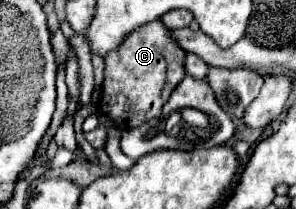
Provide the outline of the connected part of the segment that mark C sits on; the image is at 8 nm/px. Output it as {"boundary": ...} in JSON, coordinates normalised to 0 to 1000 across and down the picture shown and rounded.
{"boundary":[[[520,96],[486,115],[432,191],[351,278],[351,392],[345,392],[345,459],[338,459],[338,536],[358,545],[399,612],[453,612],[541,555],[547,507],[568,488],[588,421],[628,364],[622,344],[622,268],[628,249],[595,211],[574,172],[574,144],[541,105]]]}

